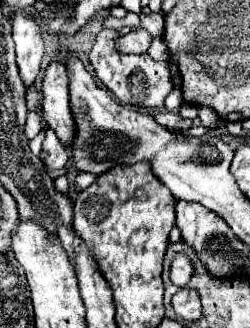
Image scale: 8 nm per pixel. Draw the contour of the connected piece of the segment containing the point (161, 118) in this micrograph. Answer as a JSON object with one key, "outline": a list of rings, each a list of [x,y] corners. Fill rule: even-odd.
{"outline":[[[157,110],[155,112],[155,120],[159,124],[167,126],[167,128],[173,128],[173,130],[185,130],[185,128],[191,126],[191,122],[185,120],[185,118],[181,118],[177,112],[161,112],[161,110]]]}

